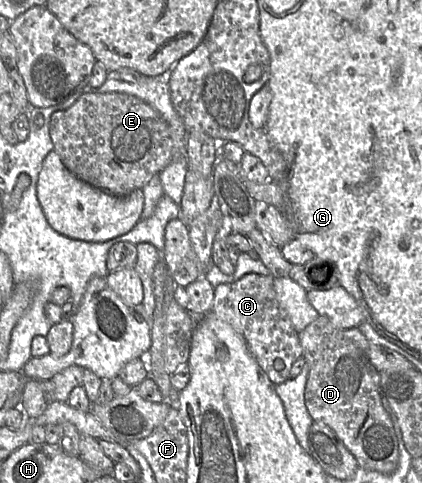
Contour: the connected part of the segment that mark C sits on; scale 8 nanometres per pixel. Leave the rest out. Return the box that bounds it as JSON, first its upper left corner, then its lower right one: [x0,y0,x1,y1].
[211,273,302,385]

